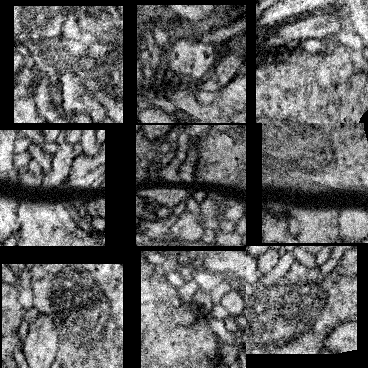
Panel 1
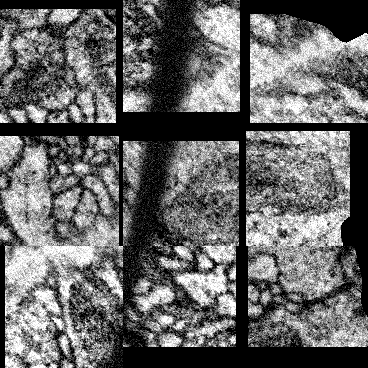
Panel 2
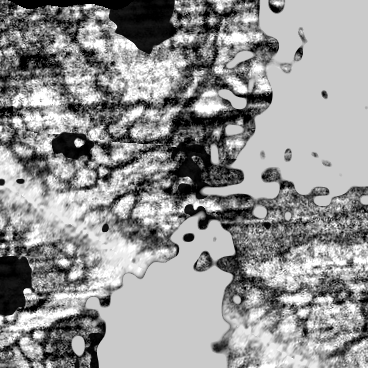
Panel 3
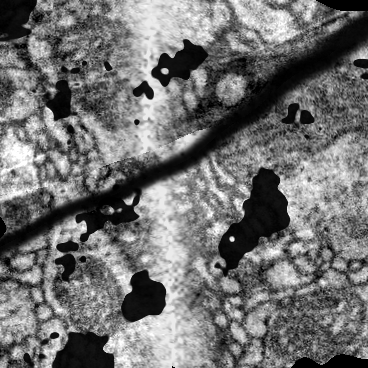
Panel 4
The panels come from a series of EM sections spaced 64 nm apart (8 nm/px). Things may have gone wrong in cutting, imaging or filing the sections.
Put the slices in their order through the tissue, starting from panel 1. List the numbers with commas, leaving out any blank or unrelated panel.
1, 4, 2, 3

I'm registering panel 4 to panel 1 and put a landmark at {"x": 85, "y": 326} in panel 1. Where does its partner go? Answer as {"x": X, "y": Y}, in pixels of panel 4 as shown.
{"x": 93, "y": 316}

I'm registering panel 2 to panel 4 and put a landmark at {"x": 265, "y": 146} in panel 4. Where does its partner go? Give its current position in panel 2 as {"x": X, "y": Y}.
{"x": 198, "y": 218}

